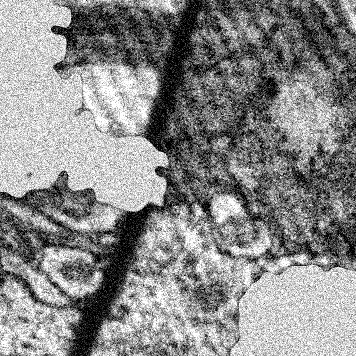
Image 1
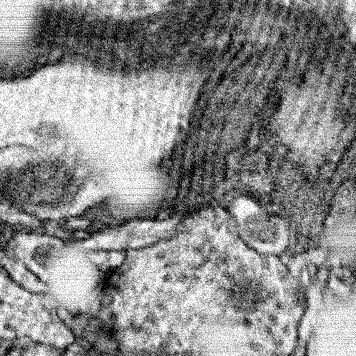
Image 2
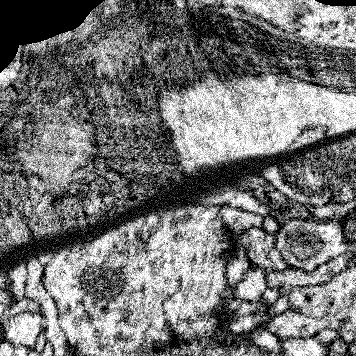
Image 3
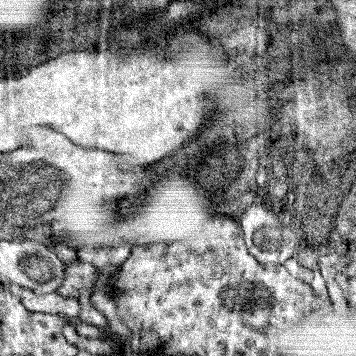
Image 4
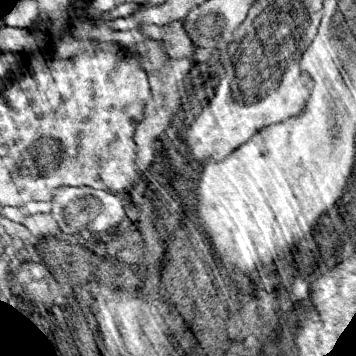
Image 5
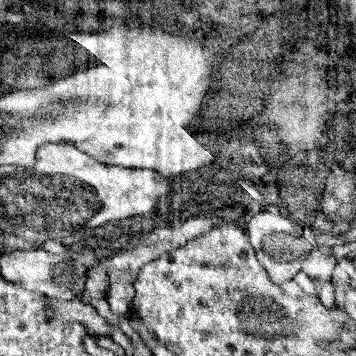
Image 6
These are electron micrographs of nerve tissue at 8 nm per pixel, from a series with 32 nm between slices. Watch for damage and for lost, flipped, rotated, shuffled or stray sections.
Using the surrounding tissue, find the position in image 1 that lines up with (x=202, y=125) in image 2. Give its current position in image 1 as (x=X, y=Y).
(x=186, y=105)

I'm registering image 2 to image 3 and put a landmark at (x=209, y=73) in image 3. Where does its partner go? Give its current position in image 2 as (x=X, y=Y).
(x=139, y=64)

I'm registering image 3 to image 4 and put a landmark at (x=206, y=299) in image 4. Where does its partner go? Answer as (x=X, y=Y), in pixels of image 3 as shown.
(x=135, y=286)

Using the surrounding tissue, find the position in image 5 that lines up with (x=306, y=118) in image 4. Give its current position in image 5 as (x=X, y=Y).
(x=143, y=313)

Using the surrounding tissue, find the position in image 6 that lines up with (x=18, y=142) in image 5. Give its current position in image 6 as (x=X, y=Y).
(x=265, y=349)

